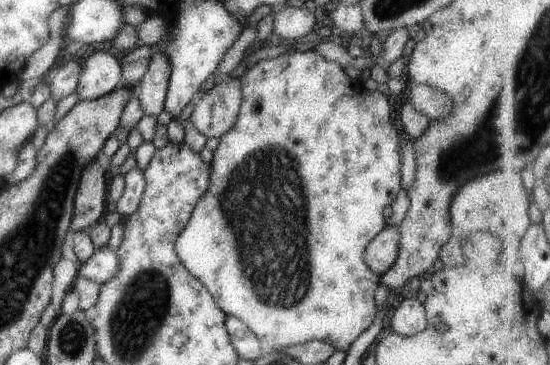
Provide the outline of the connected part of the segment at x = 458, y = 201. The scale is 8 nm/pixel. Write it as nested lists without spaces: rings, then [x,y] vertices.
[[[490,171],[488,176],[478,176],[460,187],[451,202],[451,233],[448,240],[440,247],[438,256],[446,267],[460,266],[464,262],[462,243],[467,234],[484,231],[501,240],[507,257],[515,257],[521,246],[521,240],[533,223],[529,215],[531,204],[530,180],[525,174],[516,172]]]

